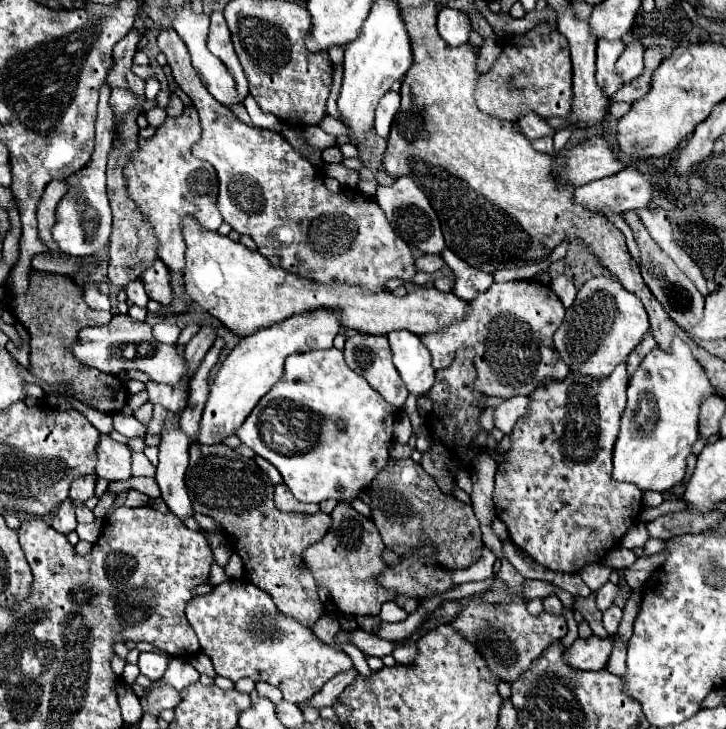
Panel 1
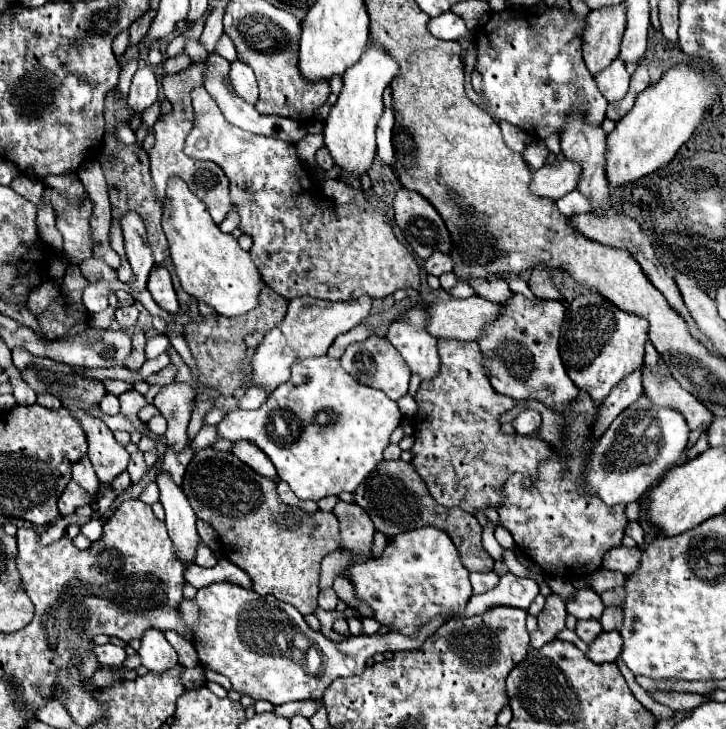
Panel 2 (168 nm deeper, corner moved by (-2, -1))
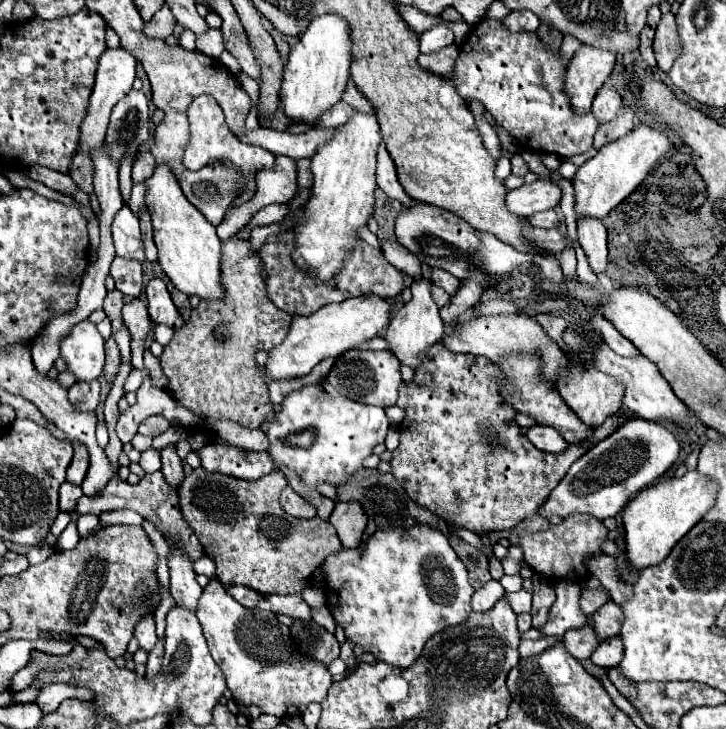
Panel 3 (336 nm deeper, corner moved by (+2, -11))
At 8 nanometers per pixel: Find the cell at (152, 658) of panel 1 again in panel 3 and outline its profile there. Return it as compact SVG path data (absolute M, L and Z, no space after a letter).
M150 615L150 617L144 617L144 619L136 625L134 637L138 639L140 649L144 649L146 653L152 651L152 647L154 647L156 641L158 641L158 637L156 637L156 633L154 633L154 617L152 617L152 615Z

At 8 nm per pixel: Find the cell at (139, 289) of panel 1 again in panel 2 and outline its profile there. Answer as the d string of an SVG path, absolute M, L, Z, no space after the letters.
M136 211L124 213L122 221L122 237L124 237L124 249L128 255L128 261L132 265L132 271L136 275L136 281L128 283L134 293L140 293L146 289L146 281L150 275L150 269L154 265L154 257L148 245L146 237L146 227L142 217Z

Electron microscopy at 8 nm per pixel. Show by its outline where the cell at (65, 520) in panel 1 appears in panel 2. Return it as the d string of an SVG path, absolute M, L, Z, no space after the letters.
M70 481L62 497L58 499L58 509L60 509L60 515L70 515L76 507L92 505L92 501L94 501L94 495L88 495L84 489L80 489L80 485L76 485L76 481Z

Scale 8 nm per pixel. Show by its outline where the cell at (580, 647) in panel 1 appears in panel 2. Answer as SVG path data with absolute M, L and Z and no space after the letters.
M618 631L600 633L590 645L586 655L594 663L614 663L622 651L622 637Z

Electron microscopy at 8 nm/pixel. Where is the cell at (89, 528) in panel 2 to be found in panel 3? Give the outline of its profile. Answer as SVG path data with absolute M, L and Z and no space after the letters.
M82 515L78 519L80 537L88 537L92 531L96 531L96 527L98 527L98 517L96 515Z

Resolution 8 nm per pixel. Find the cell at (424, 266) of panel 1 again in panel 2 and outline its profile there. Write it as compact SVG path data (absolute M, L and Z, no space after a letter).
M432 253L428 259L426 259L426 273L430 275L436 275L440 277L442 273L450 273L454 269L454 261L450 255L442 255L442 253Z

